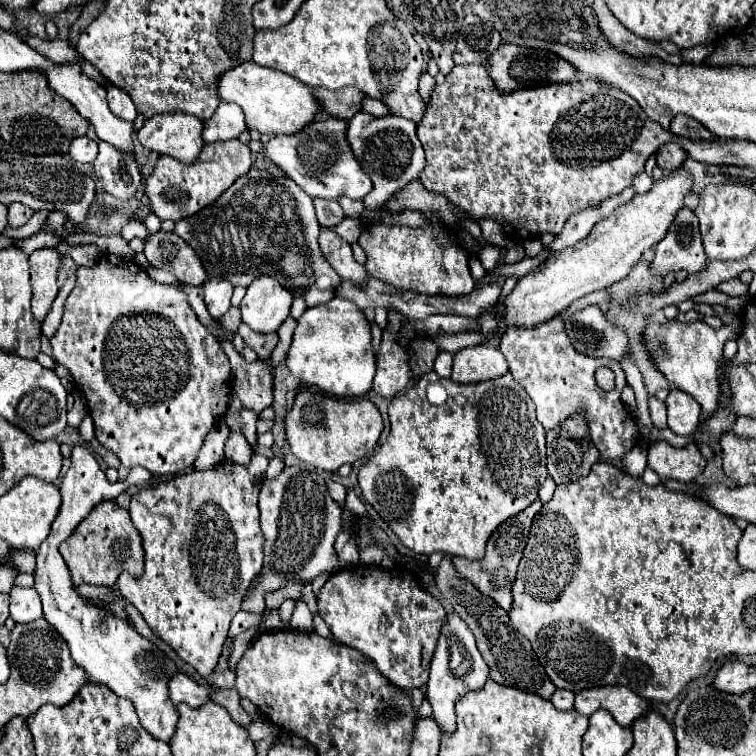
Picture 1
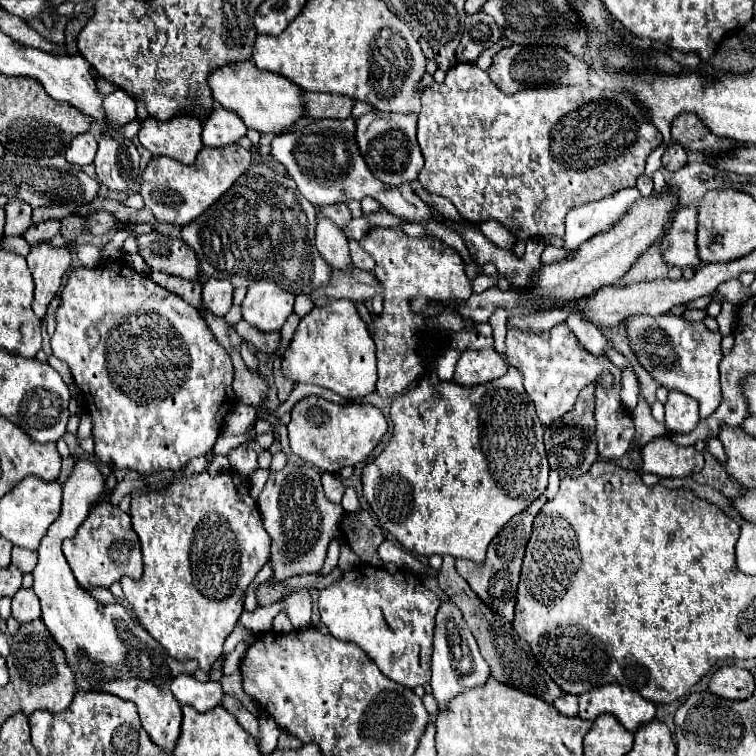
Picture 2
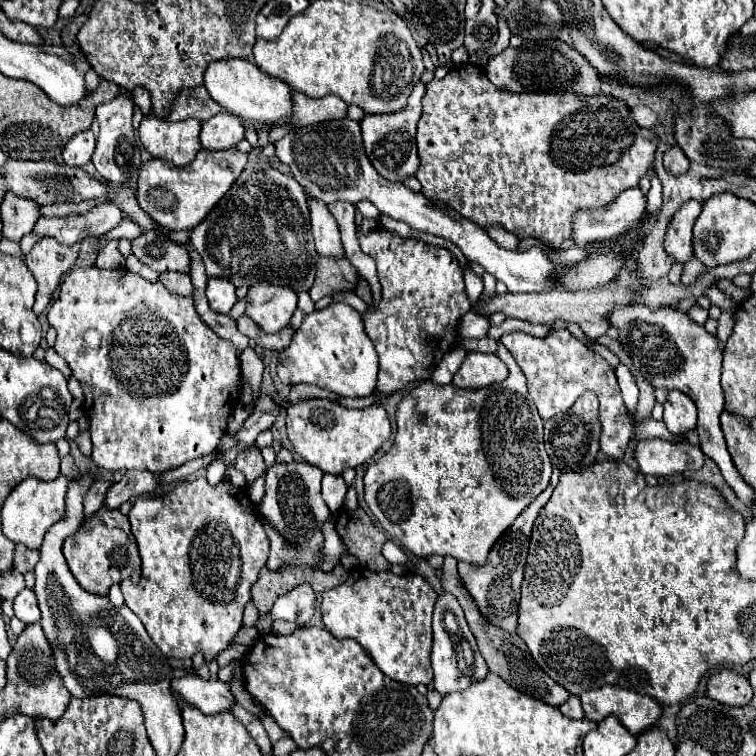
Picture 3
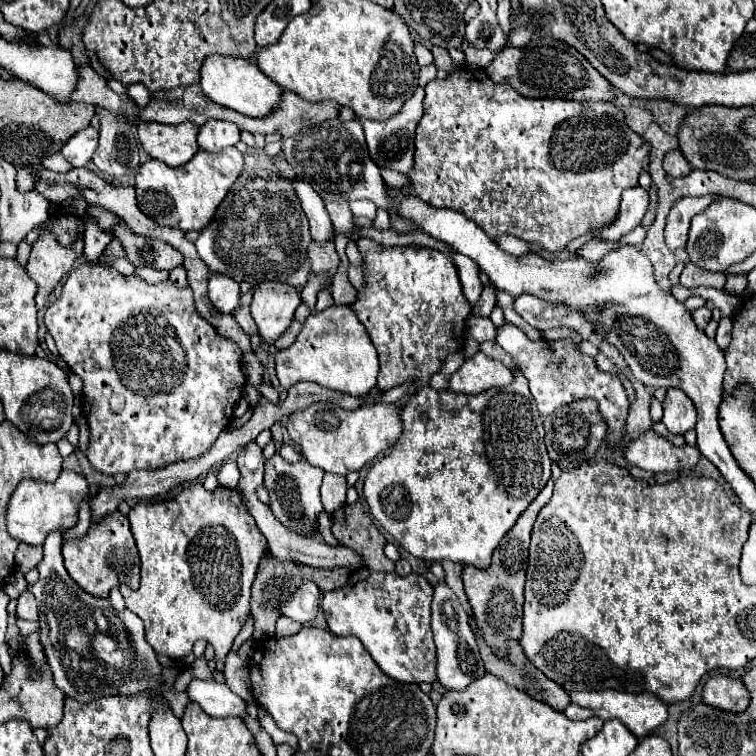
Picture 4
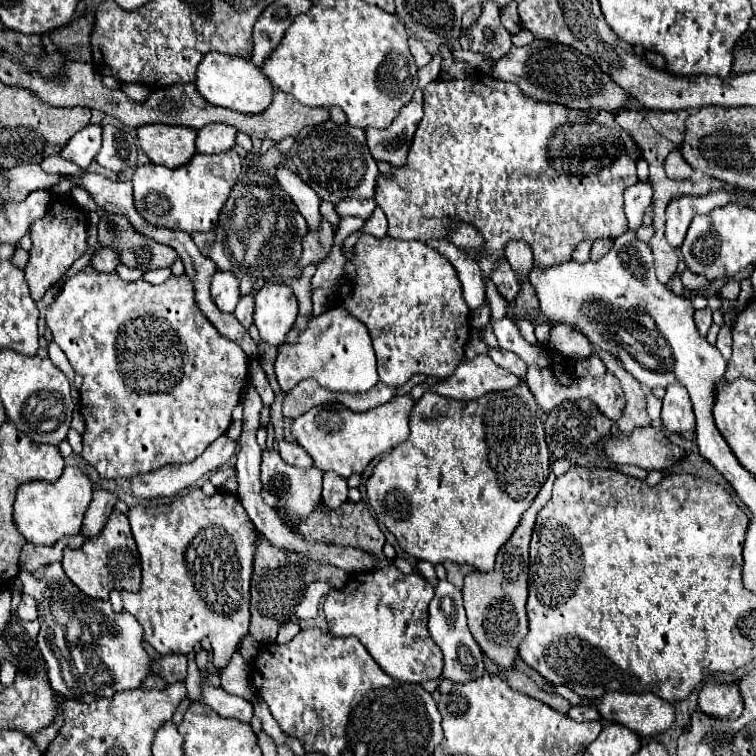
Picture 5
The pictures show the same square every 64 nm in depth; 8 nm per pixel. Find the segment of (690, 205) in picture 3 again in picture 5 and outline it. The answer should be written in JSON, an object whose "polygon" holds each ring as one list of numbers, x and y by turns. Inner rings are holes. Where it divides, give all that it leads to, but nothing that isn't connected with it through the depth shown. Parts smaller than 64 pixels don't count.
{"polygon":[[716,190,716,192,708,192,706,196,674,198,666,208,666,240,668,240,668,244,674,248,682,246,682,240,686,238,686,230,688,230,694,216,706,214,712,208,728,204,728,202,750,206,750,196,747,194,746,198,738,198,724,192,724,190]]}

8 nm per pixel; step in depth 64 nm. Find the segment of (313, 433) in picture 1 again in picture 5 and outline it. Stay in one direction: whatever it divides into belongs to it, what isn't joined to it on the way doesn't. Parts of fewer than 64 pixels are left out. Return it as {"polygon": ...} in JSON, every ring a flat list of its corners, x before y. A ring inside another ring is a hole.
{"polygon":[[396,396,394,400,366,412,352,412,338,402,326,402,294,418,290,432,314,460,314,466,324,472,334,470,338,476,348,478,352,472,362,474,370,460,390,452,394,446,408,438,408,414,412,406,414,400,410,396]]}

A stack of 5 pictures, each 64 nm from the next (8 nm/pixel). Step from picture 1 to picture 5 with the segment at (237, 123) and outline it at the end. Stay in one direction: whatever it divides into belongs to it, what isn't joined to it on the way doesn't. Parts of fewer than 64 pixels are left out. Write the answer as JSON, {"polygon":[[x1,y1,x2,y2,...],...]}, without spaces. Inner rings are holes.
{"polygon":[[222,122,206,124,198,130,196,138,196,150,204,154,220,154,230,150,236,144,236,128]]}

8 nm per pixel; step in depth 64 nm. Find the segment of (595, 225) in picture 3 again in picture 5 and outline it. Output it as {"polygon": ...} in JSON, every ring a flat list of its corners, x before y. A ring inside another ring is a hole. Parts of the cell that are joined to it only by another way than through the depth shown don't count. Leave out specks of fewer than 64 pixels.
{"polygon":[[638,182,624,192,624,212,628,220,628,230,636,230,642,224,644,212,652,204,652,186,648,182]]}

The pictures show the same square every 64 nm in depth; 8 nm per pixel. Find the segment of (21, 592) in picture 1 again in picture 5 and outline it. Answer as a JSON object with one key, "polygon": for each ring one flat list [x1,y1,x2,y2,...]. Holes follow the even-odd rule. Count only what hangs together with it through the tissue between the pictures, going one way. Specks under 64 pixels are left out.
{"polygon":[[22,594,22,602,20,602,16,614,20,620,36,620,36,600,32,596]]}

